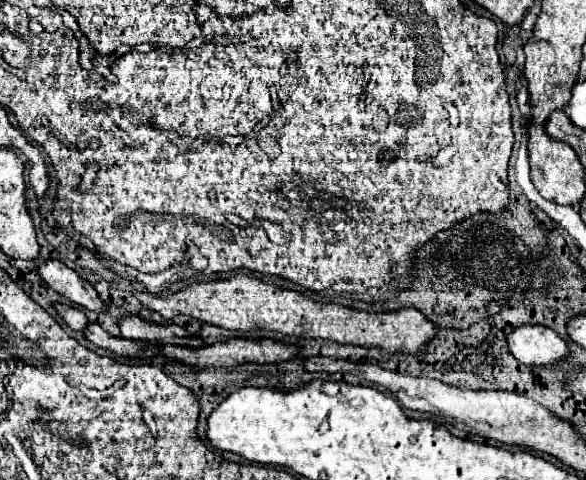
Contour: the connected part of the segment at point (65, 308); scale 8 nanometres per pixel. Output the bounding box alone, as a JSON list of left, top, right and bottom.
[52,303,88,331]

